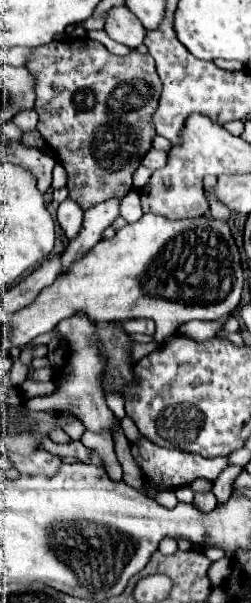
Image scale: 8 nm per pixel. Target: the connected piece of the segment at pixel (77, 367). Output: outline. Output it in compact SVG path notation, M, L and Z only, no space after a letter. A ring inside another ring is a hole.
M82 312L62 320L56 330L68 340L70 344L70 360L68 360L68 374L66 380L60 384L60 390L50 394L50 396L38 396L38 398L30 398L26 400L26 406L30 410L68 410L72 414L76 414L76 418L80 418L84 422L84 426L88 430L100 432L104 428L112 428L114 424L114 414L112 410L106 406L104 400L104 392L102 392L102 374L106 370L106 356L100 350L100 336L96 332L96 326L92 324L92 320L88 316L84 316Z

